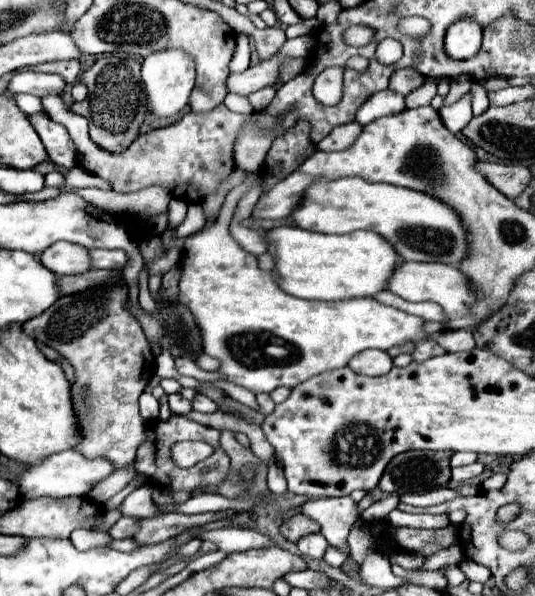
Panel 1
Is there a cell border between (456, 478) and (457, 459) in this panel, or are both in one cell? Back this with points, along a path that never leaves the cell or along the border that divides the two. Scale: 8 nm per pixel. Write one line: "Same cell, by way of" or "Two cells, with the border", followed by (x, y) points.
Two cells, with the border (452, 467), (466, 466), (469, 464), (474, 464), (477, 461)

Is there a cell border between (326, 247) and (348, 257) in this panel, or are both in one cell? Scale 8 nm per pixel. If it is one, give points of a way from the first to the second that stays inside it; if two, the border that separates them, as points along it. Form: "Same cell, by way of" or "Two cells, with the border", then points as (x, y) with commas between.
Same cell, by way of (334, 257)

